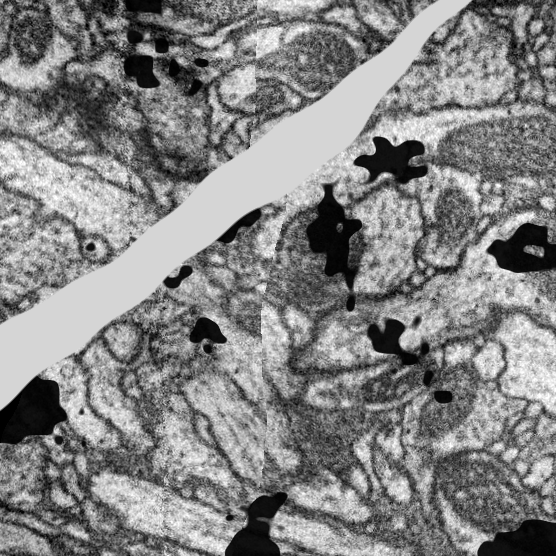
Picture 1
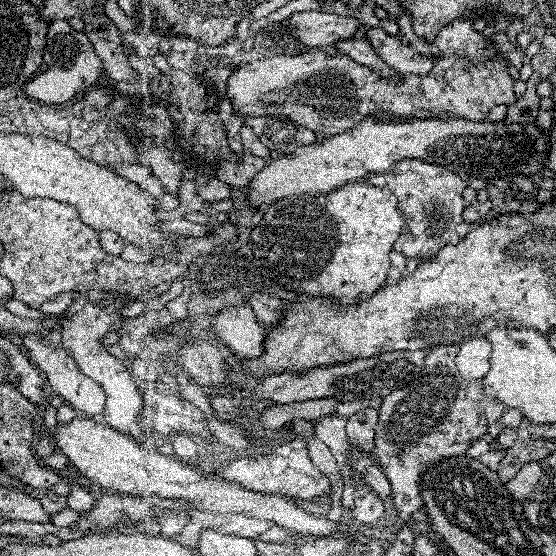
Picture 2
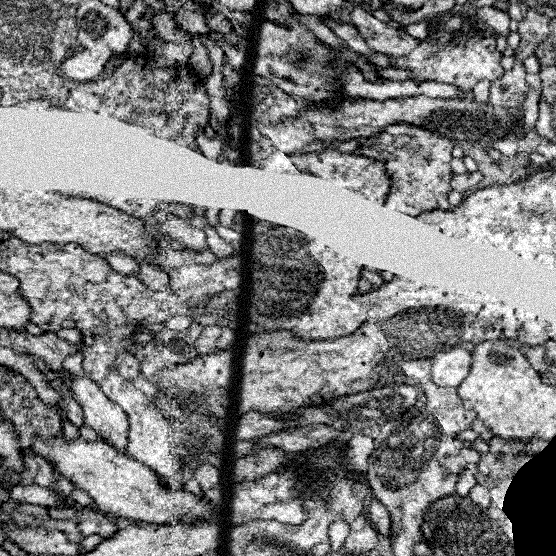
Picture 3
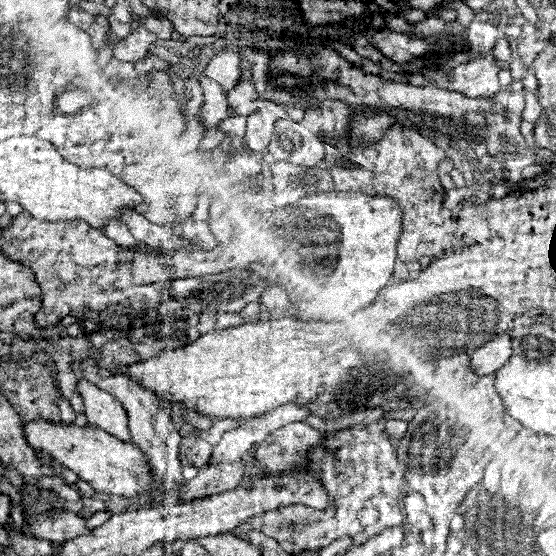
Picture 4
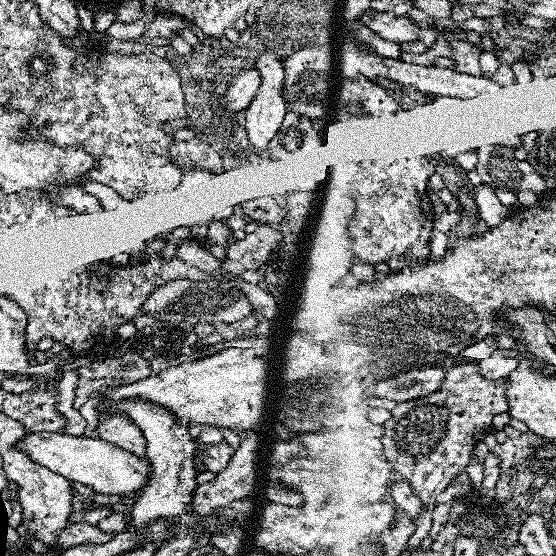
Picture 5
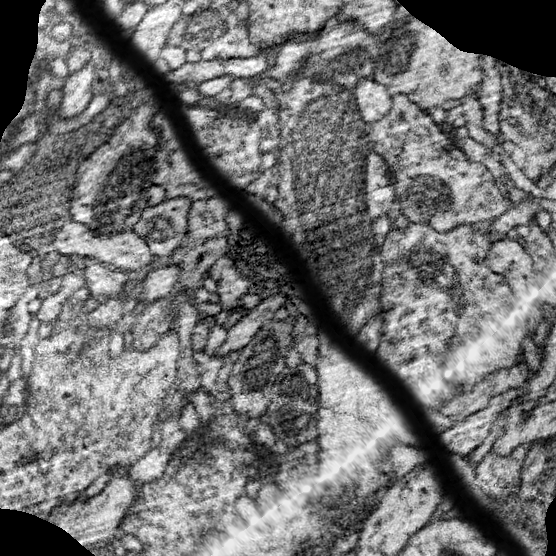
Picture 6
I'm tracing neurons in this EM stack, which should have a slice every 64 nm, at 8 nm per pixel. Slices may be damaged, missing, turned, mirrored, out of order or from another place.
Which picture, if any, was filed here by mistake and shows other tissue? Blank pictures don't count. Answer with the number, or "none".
none

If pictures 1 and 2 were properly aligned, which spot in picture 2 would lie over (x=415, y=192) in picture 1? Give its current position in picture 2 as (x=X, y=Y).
(x=394, y=189)

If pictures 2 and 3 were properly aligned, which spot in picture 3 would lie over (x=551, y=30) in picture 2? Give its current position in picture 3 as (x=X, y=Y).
(x=536, y=3)

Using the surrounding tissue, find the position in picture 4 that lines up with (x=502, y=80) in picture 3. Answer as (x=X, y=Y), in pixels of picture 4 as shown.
(x=497, y=91)

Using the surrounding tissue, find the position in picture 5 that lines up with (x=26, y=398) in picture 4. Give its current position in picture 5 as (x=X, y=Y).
(x=34, y=420)

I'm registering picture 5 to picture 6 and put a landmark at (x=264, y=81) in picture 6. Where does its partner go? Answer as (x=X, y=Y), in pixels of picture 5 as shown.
(x=466, y=245)

